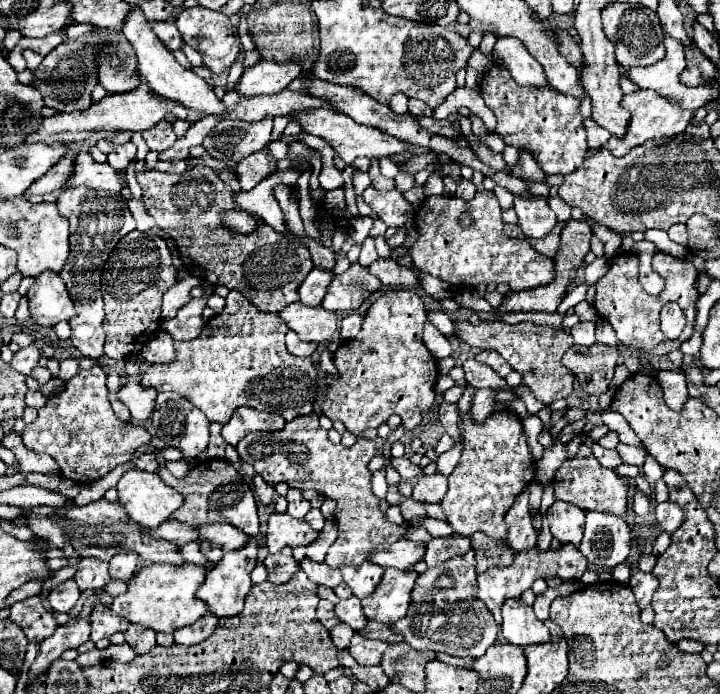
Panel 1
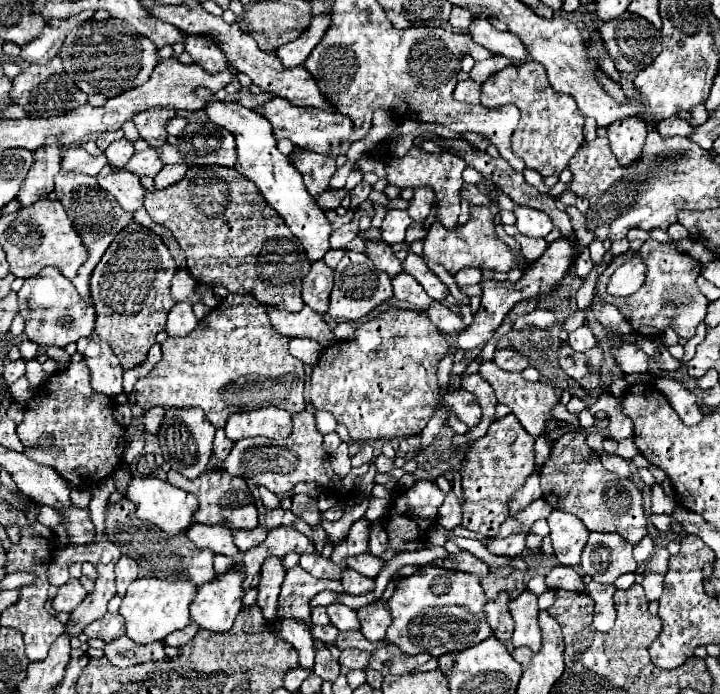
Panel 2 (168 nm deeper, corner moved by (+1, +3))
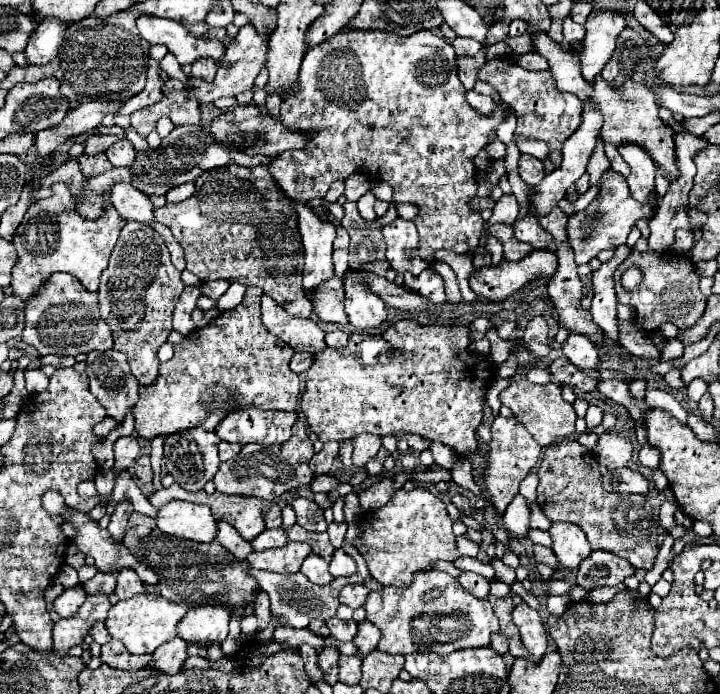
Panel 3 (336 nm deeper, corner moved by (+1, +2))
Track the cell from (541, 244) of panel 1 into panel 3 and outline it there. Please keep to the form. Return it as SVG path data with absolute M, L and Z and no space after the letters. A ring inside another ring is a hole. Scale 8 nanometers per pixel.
M510 239L508 243L502 243L504 245L504 259L506 261L520 261L522 257L526 257L532 247L522 243L522 241L516 241L516 239Z

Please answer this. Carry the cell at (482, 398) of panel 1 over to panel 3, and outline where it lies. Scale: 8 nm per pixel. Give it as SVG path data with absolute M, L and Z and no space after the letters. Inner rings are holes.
M396 321L384 333L354 335L344 349L324 349L322 353L314 355L314 363L306 373L306 391L302 393L302 399L300 399L300 411L304 413L308 427L318 435L318 439L322 443L352 439L360 433L372 433L378 437L384 437L384 435L398 435L400 437L406 433L414 433L414 435L420 435L428 441L438 441L438 443L450 447L458 457L468 457L470 453L474 453L478 449L476 429L484 417L484 391L488 387L486 381L492 373L492 363L486 357L480 357L480 355L474 355L472 351L468 351L470 343L472 343L470 329L464 325L456 325L456 323L454 325L420 325L418 321Z

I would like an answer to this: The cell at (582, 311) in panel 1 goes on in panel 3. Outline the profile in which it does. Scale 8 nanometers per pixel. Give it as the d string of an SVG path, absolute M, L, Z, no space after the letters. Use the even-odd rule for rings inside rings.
M534 317L524 331L524 347L538 357L546 357L548 349L548 323L544 317Z

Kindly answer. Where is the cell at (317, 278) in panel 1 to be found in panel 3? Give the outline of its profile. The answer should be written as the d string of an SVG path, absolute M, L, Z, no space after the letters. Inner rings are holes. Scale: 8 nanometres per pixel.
M334 277L322 285L318 291L318 301L312 301L314 313L324 323L348 325L348 315L344 311L344 283L340 277Z

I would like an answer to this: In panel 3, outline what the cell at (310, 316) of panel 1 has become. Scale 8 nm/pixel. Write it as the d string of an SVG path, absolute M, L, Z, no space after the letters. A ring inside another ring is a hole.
M262 297L262 323L278 339L286 341L294 351L306 351L310 355L326 349L324 331L312 319L300 319L288 315L272 297Z

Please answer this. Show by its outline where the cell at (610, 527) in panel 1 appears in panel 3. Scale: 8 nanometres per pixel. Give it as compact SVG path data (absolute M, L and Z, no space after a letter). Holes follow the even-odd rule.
M594 551L578 567L576 579L578 579L580 587L592 591L592 589L602 587L602 585L616 587L630 575L634 575L634 569L630 569L630 565L626 565L626 559L620 559L614 553Z

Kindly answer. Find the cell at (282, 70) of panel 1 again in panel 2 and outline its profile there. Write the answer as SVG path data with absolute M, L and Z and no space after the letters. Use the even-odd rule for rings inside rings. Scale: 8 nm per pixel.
M320 14L314 18L314 24L310 24L310 28L306 30L306 36L300 36L298 40L284 44L276 50L276 58L280 60L280 64L284 68L294 68L294 66L302 66L304 60L310 56L310 52L314 50L314 46L320 42L322 34L326 32L330 20Z

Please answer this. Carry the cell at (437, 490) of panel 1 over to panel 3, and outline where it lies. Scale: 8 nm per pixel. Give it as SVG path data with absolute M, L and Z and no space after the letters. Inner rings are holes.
M420 485L412 491L396 491L384 507L364 513L358 527L360 535L354 547L364 555L372 579L382 585L408 587L414 573L430 571L438 561L456 561L462 557L456 549L452 519L448 517L444 501Z

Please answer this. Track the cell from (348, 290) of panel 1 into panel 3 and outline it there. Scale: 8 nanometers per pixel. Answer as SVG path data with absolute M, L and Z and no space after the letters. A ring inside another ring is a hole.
M352 273L348 279L344 279L344 289L346 289L346 315L350 319L350 325L366 331L366 329L376 329L386 321L386 303L380 297L374 297L358 281L358 273Z

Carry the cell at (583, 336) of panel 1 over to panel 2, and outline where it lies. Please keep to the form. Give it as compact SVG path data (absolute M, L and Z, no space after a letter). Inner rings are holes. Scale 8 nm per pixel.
M580 326L580 328L576 328L574 332L570 332L568 344L570 344L574 350L578 350L578 352L586 352L586 350L590 350L592 346L596 346L596 338L594 338L594 334L592 334L592 330L590 330L588 326Z

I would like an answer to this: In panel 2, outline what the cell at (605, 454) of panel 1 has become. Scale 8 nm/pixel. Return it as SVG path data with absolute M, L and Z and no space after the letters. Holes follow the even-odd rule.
M602 454L600 460L602 460L602 464L604 464L606 470L616 472L622 478L630 478L630 466L628 466L628 462L624 458L620 458L616 454Z

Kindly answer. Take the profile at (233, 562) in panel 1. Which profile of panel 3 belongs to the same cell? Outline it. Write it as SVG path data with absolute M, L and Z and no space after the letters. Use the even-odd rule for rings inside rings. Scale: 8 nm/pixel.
M220 605L206 607L190 607L184 619L178 623L178 637L186 643L194 643L200 647L208 647L214 643L222 643L228 635L230 611Z

